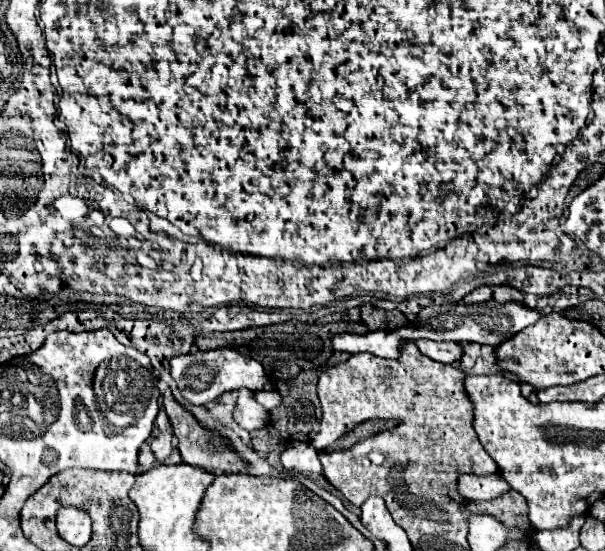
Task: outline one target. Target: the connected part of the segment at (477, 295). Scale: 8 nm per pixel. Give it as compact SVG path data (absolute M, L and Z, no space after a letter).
M482 285L482 287L478 287L478 289L474 289L472 293L468 293L468 295L464 295L464 303L484 303L484 301L488 301L488 299L492 299L492 289L488 287L488 285Z

